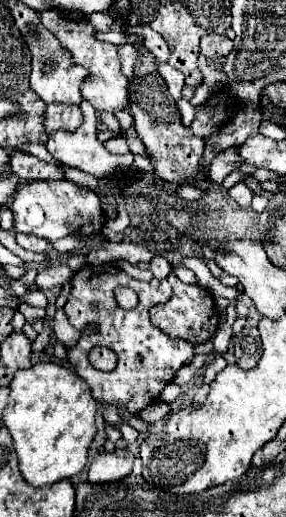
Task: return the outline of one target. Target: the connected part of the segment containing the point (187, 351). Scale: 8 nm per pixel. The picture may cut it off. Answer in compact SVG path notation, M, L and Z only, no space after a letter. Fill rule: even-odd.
M84 265L72 277L72 291L64 305L68 321L76 329L84 329L84 325L98 323L98 335L82 333L78 343L66 349L68 363L82 379L86 379L88 385L92 385L92 397L98 403L102 403L102 405L108 403L108 405L116 407L122 423L128 423L130 417L138 419L146 407L154 405L158 401L162 389L168 383L172 383L176 371L194 357L192 343L174 341L150 323L148 309L160 301L168 301L170 295L172 295L172 289L166 279L164 279L162 287L154 289L154 287L150 287L150 283L136 281L136 279L128 277L124 271L110 267L110 265ZM116 285L132 287L140 299L138 307L134 307L130 311L122 309L114 299ZM94 345L110 347L118 355L118 365L114 371L104 373L90 365L88 353Z

